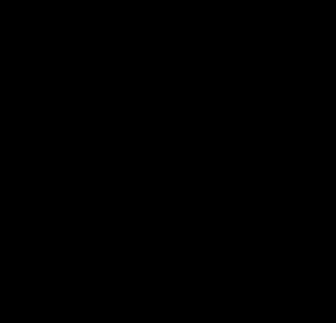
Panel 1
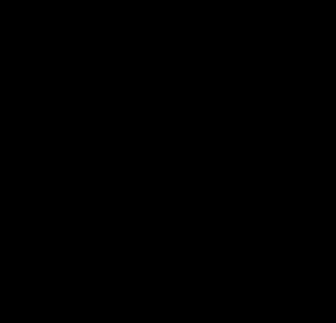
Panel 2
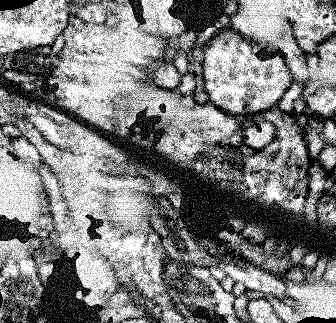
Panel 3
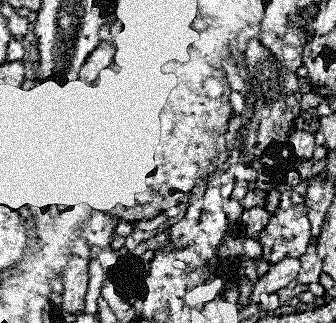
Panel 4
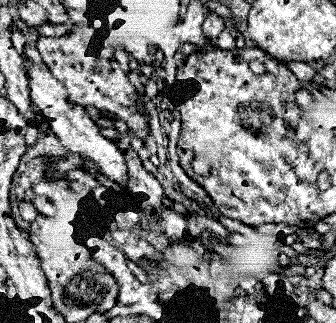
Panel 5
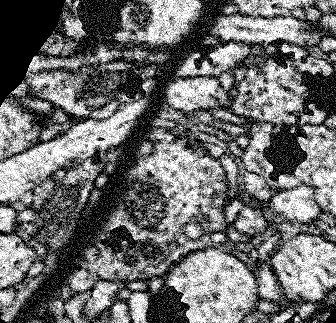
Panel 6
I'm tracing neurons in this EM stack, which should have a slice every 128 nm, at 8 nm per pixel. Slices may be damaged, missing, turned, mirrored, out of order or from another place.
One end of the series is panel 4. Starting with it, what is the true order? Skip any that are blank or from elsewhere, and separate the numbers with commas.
4, 5, 6, 3

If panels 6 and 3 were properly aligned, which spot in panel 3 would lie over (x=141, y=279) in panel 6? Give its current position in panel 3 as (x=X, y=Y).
(x=283, y=113)

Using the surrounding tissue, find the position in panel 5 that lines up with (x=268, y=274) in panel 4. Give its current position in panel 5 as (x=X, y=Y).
(x=59, y=166)

